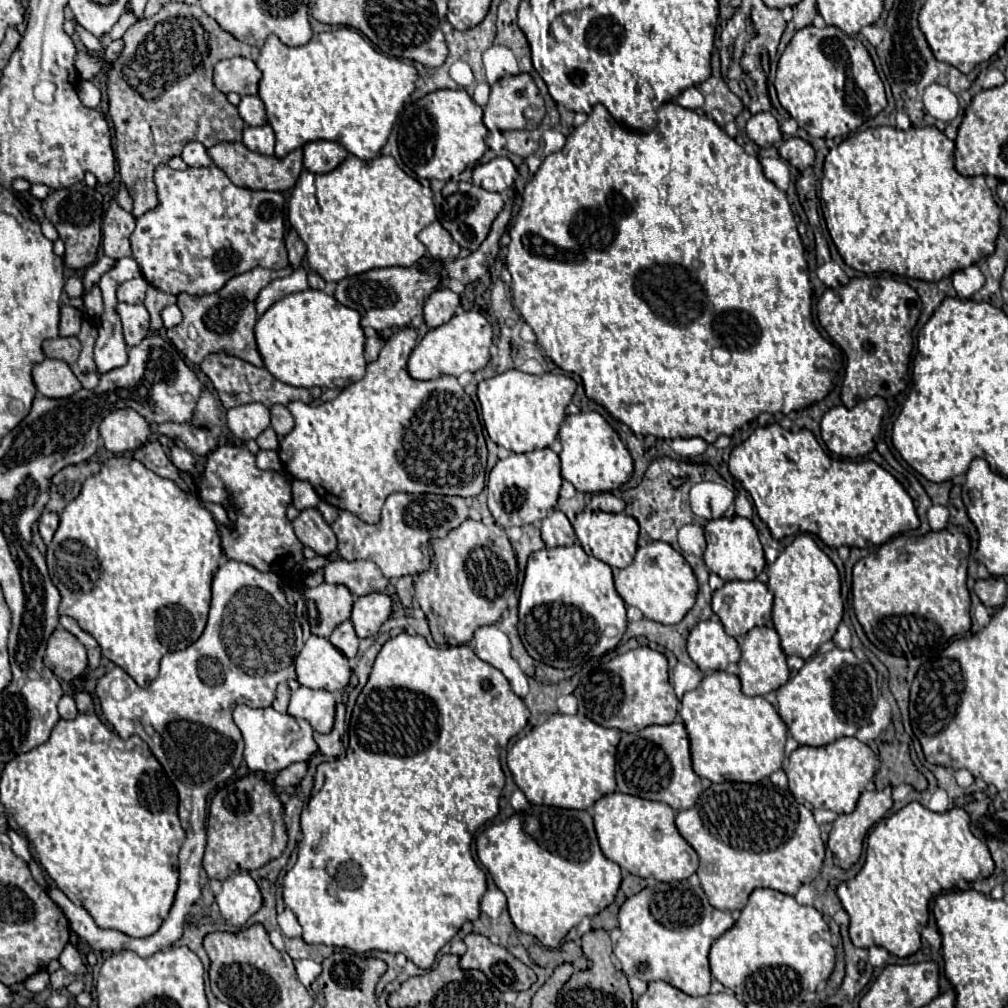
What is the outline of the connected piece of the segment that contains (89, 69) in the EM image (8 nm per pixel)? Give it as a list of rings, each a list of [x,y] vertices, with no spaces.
[[[78,52],[76,56],[76,70],[84,80],[90,80],[94,74],[98,74],[100,70],[100,62],[98,58],[90,58],[86,52]]]

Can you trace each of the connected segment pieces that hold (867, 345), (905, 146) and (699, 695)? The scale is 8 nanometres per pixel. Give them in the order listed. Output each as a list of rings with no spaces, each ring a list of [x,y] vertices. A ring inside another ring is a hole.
[[[864,276],[852,278],[846,286],[828,288],[818,300],[818,320],[828,336],[844,350],[846,354],[846,376],[842,382],[842,404],[854,408],[860,400],[880,396],[888,398],[902,392],[908,384],[908,362],[912,352],[912,330],[920,316],[920,296],[906,282],[898,282],[890,276]]]
[[[876,126],[846,138],[826,156],[820,200],[828,232],[840,256],[848,266],[866,274],[888,272],[904,278],[942,280],[956,270],[988,258],[996,248],[996,236],[1000,232],[1000,208],[984,176],[966,178],[956,172],[954,142],[936,126],[910,130]]]
[[[712,672],[704,676],[698,688],[690,690],[682,698],[680,708],[682,722],[688,732],[690,740],[690,754],[692,754],[692,768],[700,778],[708,778],[710,782],[760,782],[768,778],[772,772],[782,768],[784,760],[784,744],[786,744],[786,724],[778,716],[776,708],[764,700],[762,696],[750,698],[744,696],[740,690],[740,680],[728,672]]]

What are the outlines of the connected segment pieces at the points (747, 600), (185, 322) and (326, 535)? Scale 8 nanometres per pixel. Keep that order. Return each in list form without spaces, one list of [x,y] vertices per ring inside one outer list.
[[[760,580],[726,582],[720,590],[712,594],[712,610],[720,616],[726,634],[738,638],[756,626],[766,626],[766,622],[772,618],[772,594]]]
[[[254,268],[248,270],[244,274],[238,274],[234,278],[230,278],[220,290],[218,296],[220,300],[214,300],[214,306],[206,306],[204,302],[196,302],[194,296],[182,292],[178,294],[178,308],[182,310],[182,324],[166,330],[168,340],[172,340],[172,344],[192,362],[192,364],[200,364],[208,354],[214,352],[224,352],[228,356],[236,356],[240,360],[246,360],[258,368],[262,368],[262,358],[258,354],[256,348],[256,340],[254,340],[254,322],[258,320],[258,312],[256,312],[256,298],[260,294],[262,288],[266,288],[274,278],[278,276],[278,272],[274,270],[266,270],[266,268]]]
[[[306,508],[298,514],[298,518],[292,520],[294,532],[298,536],[298,540],[316,550],[320,556],[332,554],[336,550],[336,538],[332,528],[326,524],[326,520],[322,518],[318,508]]]

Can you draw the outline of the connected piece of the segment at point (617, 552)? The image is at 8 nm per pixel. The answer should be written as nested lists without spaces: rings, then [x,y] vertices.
[[[582,510],[576,514],[574,532],[588,556],[594,556],[606,562],[612,568],[626,568],[636,554],[636,540],[638,540],[638,522],[628,514],[608,514],[600,510]]]

